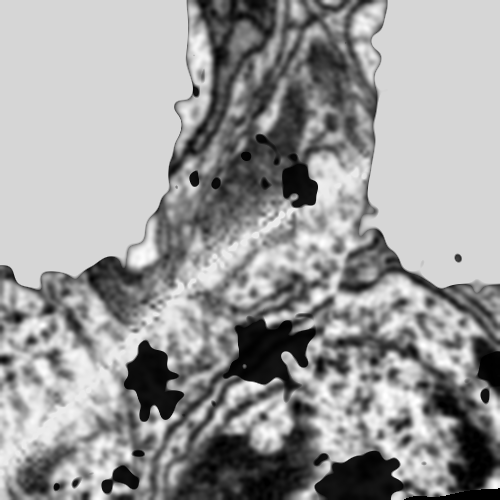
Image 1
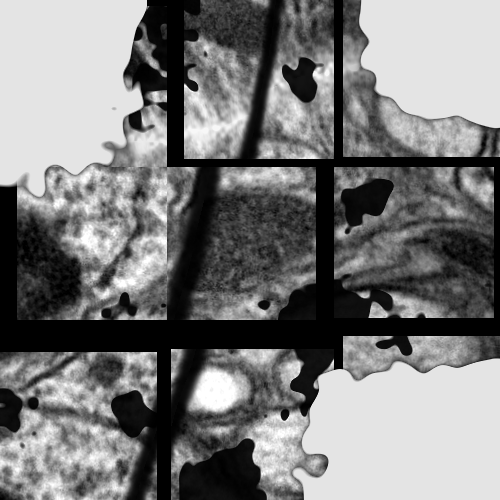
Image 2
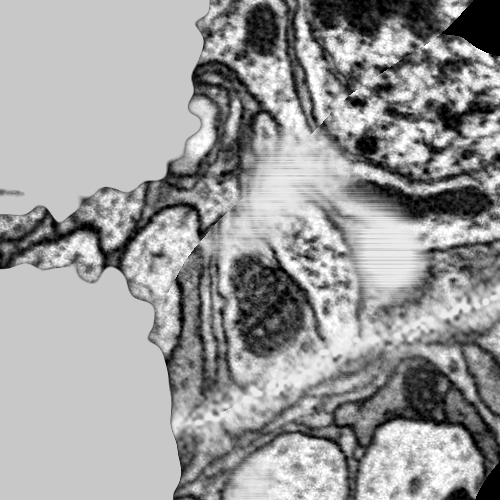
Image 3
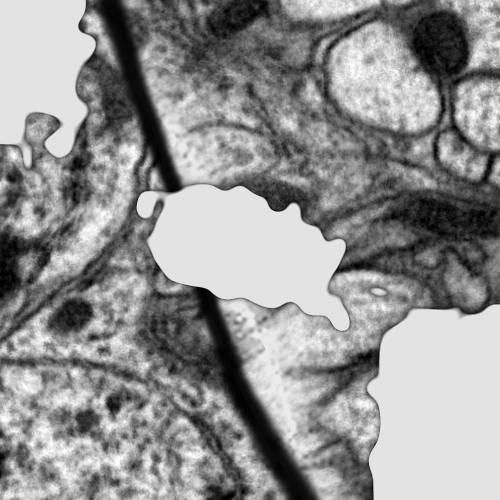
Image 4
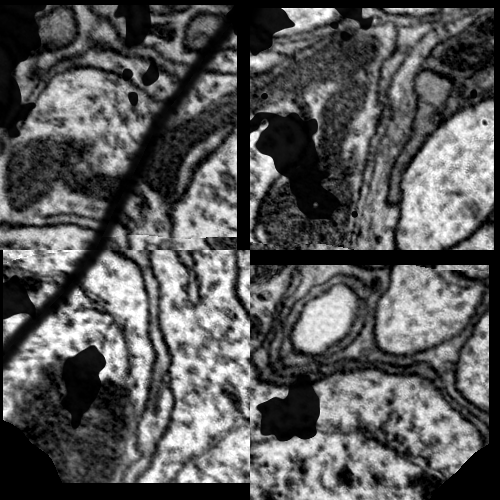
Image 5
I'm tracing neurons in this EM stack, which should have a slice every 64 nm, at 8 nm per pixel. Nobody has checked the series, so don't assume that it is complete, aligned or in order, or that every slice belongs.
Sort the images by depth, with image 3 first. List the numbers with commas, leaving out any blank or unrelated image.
3, 4, 2, 1, 5

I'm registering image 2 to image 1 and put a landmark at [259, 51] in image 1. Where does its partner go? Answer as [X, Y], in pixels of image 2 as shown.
[417, 246]

